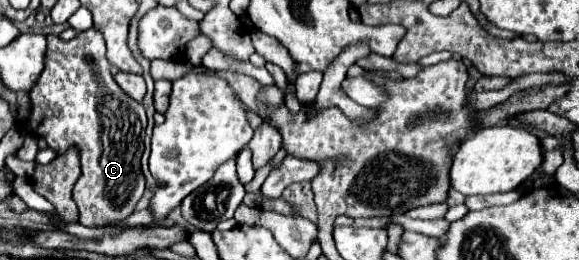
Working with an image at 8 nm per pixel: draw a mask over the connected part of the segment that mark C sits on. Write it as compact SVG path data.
M97 29L77 33L71 41L47 35L47 63L31 89L31 117L25 129L45 137L57 153L77 145L81 151L81 177L73 187L79 207L79 223L85 227L105 227L125 221L145 191L141 171L143 139L147 117L141 103L129 99L109 73L105 39Z

